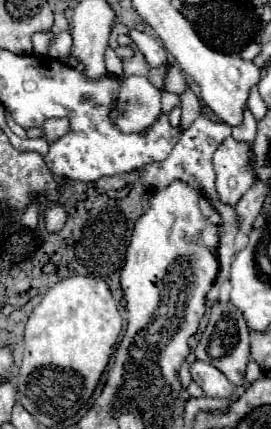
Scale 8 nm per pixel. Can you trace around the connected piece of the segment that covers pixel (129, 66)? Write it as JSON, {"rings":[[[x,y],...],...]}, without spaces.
{"rings":[[[134,53],[132,57],[126,57],[122,59],[122,77],[128,77],[128,73],[148,73],[148,65],[144,65],[144,57],[140,57],[140,53]]]}

